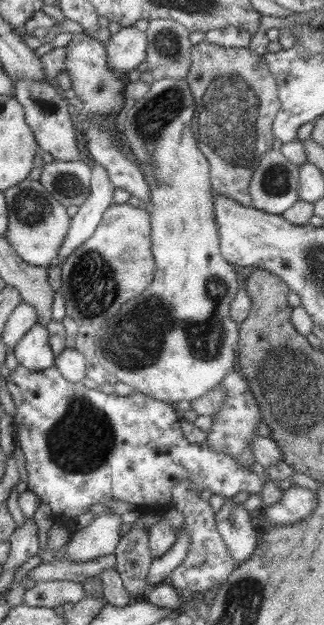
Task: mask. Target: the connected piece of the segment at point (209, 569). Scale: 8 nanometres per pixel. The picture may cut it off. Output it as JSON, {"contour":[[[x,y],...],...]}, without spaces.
{"contour":[[[188,479],[181,480],[172,487],[171,500],[178,512],[181,512],[185,527],[191,538],[191,545],[184,560],[169,574],[164,582],[172,585],[178,591],[206,592],[214,590],[225,582],[227,576],[236,565],[229,554],[215,525],[215,513],[208,500],[200,497],[200,491],[195,489]]]}

